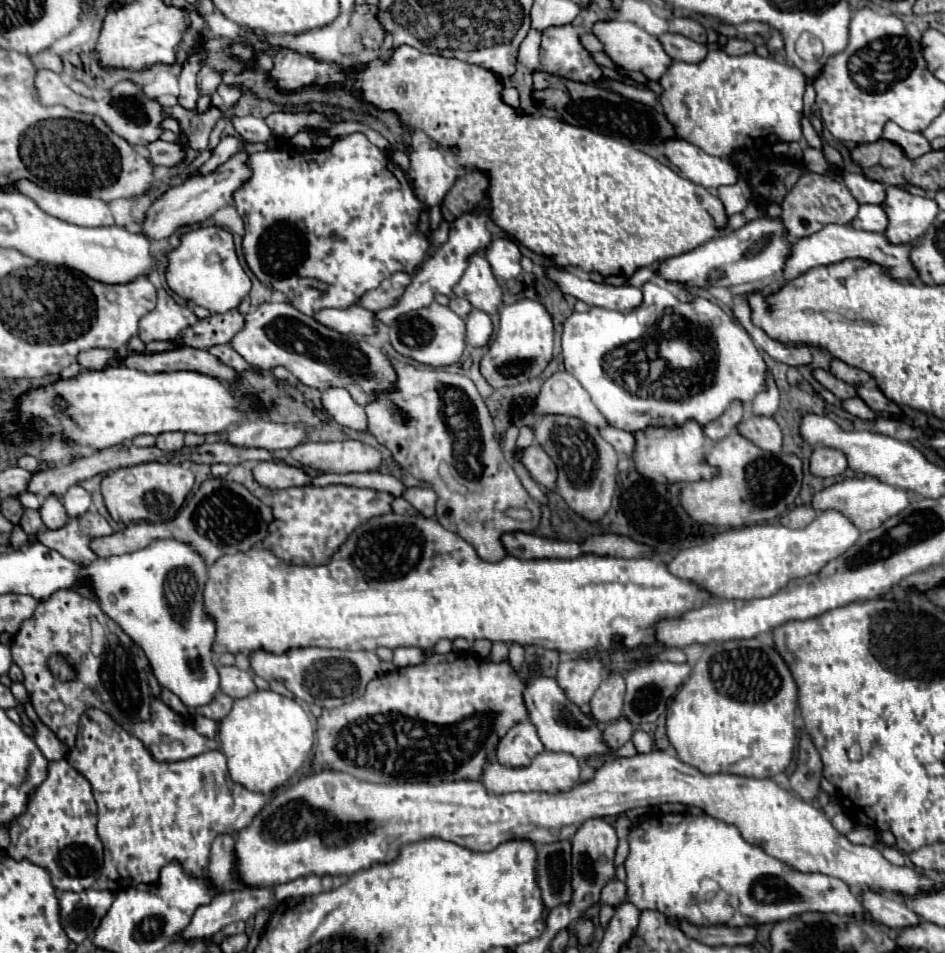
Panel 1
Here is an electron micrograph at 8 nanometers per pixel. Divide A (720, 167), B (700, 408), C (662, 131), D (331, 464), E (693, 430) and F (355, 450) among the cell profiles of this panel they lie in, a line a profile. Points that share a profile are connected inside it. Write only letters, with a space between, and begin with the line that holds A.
A
B
C
D F
E

